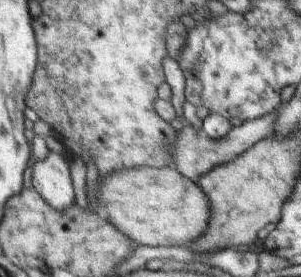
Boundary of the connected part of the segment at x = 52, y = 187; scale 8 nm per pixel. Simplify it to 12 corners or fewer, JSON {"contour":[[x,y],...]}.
{"contour":[[52,144],[32,186],[62,212],[75,203],[67,161]]}

